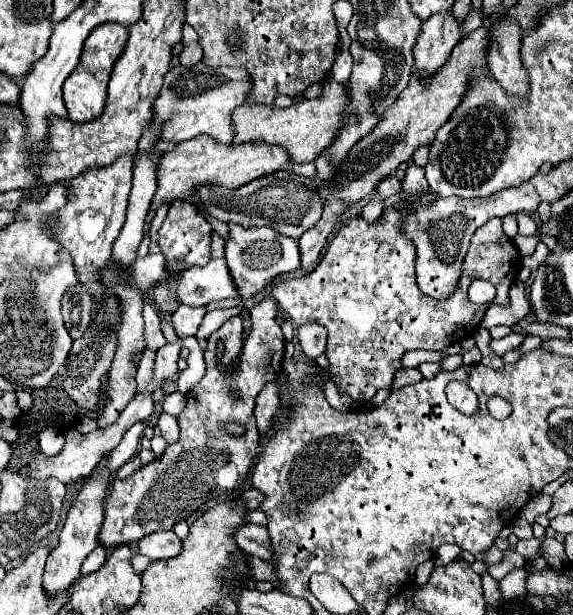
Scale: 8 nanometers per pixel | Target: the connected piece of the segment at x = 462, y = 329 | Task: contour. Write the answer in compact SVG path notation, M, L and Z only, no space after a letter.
M431 193L413 201L403 199L398 206L389 205L373 223L365 221L361 215L347 219L329 243L327 253L315 271L305 277L283 279L273 285L275 301L297 325L313 321L329 331L325 351L331 363L329 375L315 363L285 359L283 373L291 381L303 383L315 375L332 377L342 394L351 397L359 406L367 405L379 389L391 389L395 373L403 369L403 353L413 349L443 351L477 331L487 305L475 305L467 297L473 275L495 285L495 305L509 303L509 289L517 281L523 263L513 239L503 233L499 217L489 219L473 233L471 247L463 263L461 283L449 299L437 301L421 293L415 281L415 243L401 233L400 216L407 207L428 206L435 199L437 195Z

